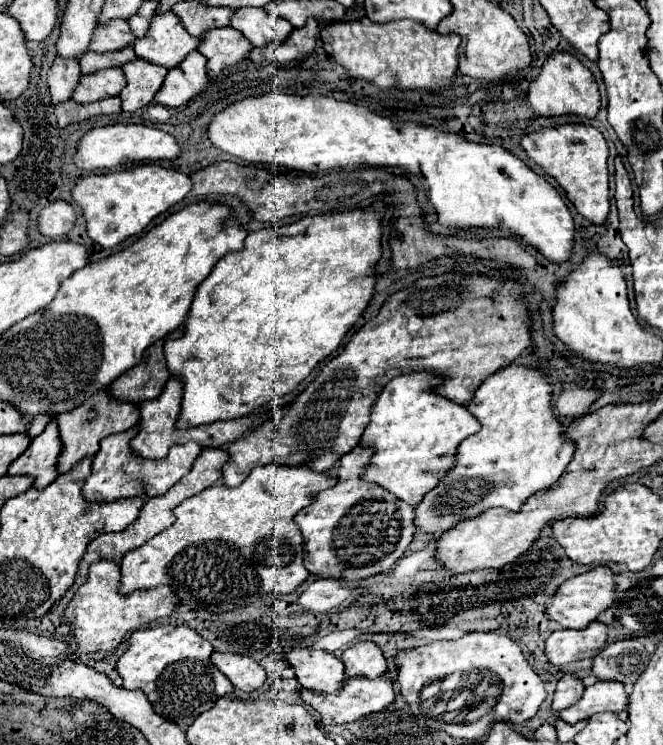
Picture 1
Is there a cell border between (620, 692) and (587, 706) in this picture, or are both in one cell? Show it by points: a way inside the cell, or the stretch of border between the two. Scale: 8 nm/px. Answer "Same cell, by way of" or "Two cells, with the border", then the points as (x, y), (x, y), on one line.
Same cell, by way of (599, 694)

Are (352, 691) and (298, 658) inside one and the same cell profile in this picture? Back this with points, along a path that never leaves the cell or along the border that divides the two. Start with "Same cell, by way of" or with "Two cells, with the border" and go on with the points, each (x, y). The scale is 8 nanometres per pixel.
Two cells, with the border (300, 686), (304, 689), (337, 695), (337, 692), (340, 692), (344, 686), (344, 681), (347, 677)

